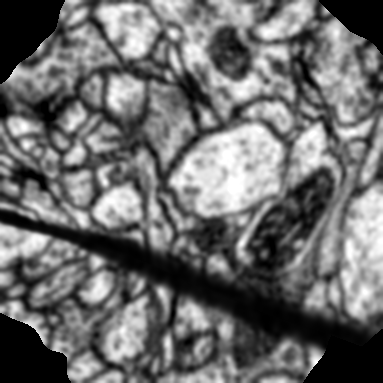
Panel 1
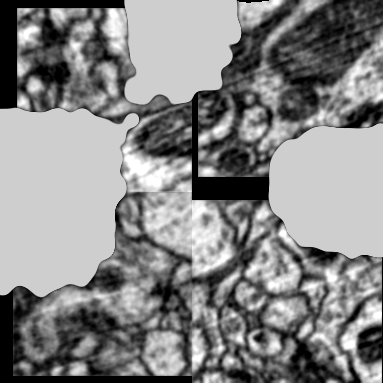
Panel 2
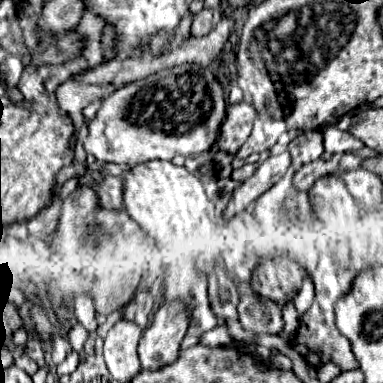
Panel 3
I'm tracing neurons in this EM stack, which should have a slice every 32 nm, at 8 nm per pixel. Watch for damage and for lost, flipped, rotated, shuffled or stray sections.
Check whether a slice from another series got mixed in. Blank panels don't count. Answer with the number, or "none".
none

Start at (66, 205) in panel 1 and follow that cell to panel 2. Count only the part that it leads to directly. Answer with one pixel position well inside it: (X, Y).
(314, 290)

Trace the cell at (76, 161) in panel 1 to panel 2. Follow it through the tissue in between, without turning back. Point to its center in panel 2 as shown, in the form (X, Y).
(264, 343)

